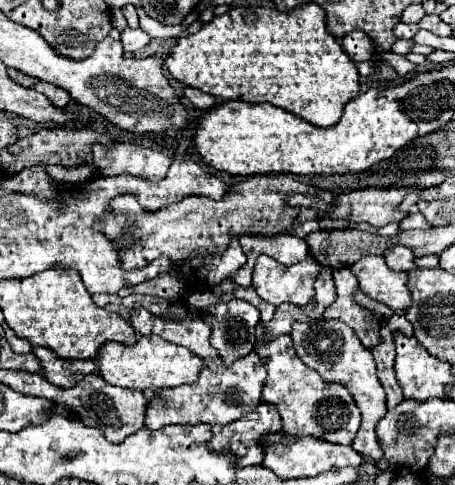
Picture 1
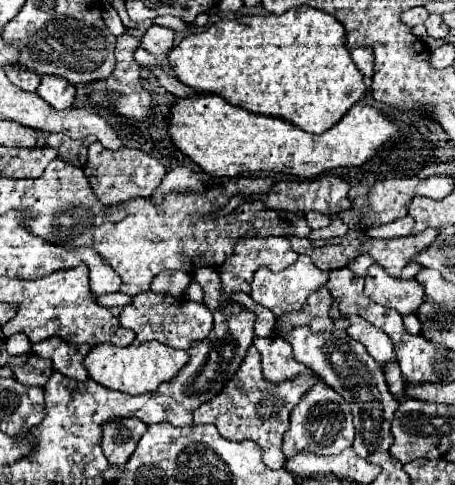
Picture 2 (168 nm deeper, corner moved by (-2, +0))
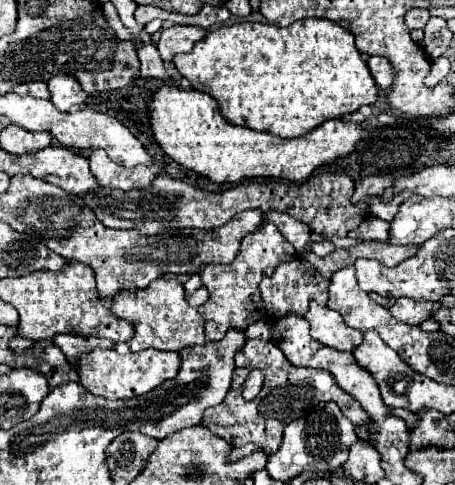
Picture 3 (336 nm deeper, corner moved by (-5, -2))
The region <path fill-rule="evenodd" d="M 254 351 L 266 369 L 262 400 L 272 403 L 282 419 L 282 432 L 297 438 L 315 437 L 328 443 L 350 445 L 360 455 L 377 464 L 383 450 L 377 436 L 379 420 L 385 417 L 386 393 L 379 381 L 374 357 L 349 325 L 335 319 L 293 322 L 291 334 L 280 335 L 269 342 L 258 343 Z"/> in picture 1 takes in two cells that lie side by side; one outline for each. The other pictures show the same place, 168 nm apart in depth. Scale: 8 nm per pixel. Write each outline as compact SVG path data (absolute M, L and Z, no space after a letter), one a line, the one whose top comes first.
M317 319L306 322L293 322L291 339L294 351L310 369L317 371L325 382L344 385L349 390L361 413L361 423L351 448L360 455L365 455L377 464L383 458L383 450L377 436L376 428L379 420L385 417L386 393L379 381L374 357L349 325L335 319Z
M290 334L258 343L254 351L266 369L262 400L272 403L282 419L282 432L297 438L315 437L328 443L351 445L361 423L361 413L344 385L325 382L317 371L297 357Z

